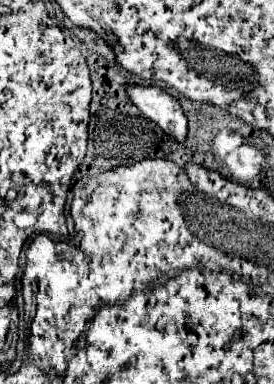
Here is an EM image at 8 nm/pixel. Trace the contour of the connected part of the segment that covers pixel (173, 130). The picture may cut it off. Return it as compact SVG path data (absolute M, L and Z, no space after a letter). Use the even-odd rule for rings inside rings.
M133 82L125 84L125 92L131 104L135 104L147 118L157 122L177 142L185 142L187 118L177 98L159 86L141 86Z

